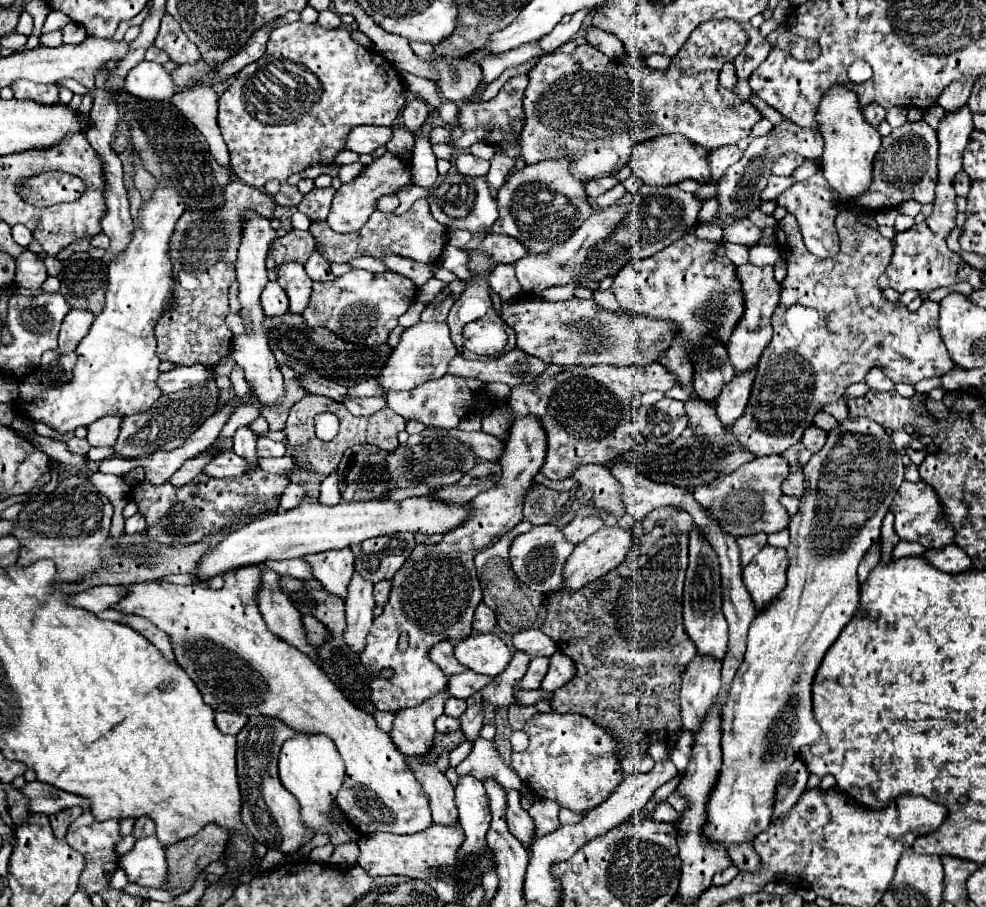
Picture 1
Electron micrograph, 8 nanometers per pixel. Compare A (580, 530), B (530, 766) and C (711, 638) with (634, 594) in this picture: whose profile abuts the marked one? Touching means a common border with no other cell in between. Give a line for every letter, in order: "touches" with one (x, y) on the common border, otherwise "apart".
A: apart
B: touches (595, 724)
C: touches (682, 595)

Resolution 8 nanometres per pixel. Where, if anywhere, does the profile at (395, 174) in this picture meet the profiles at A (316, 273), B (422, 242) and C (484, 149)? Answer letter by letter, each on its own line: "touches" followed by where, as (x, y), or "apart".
A: apart
B: touches (350, 232)
C: apart

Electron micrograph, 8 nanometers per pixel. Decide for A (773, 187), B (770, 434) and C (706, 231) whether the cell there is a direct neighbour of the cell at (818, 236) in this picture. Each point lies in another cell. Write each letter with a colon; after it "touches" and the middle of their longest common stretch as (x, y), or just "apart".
A: touches (784, 190)
B: touches (805, 243)
C: apart

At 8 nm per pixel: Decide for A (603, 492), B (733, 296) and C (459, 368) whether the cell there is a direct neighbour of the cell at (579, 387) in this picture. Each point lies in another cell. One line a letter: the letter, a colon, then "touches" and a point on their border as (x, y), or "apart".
A: touches (586, 464)
B: touches (671, 371)
C: touches (534, 380)

